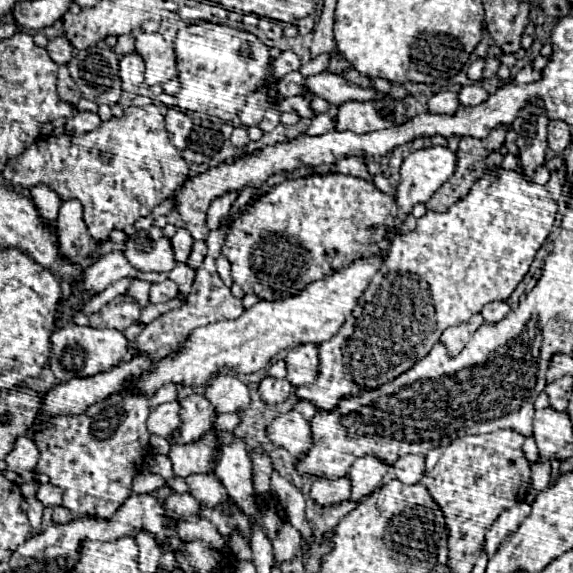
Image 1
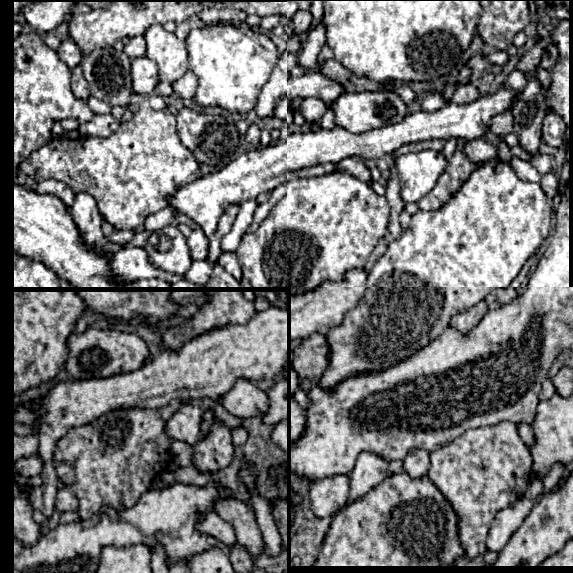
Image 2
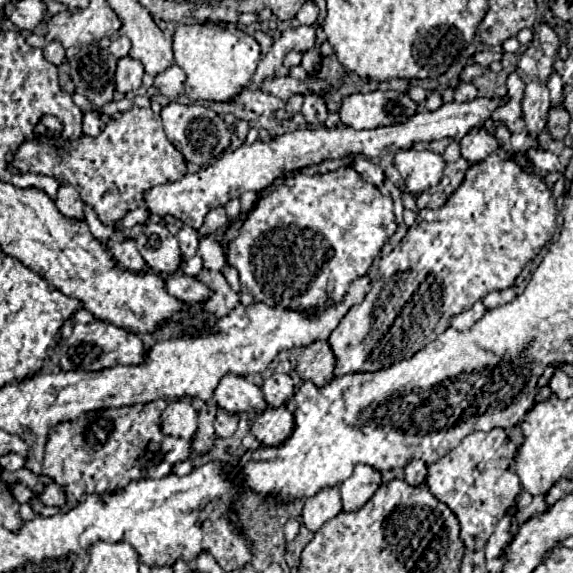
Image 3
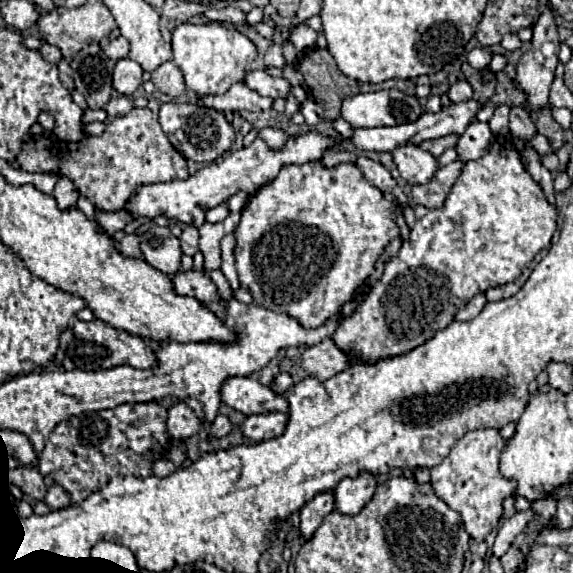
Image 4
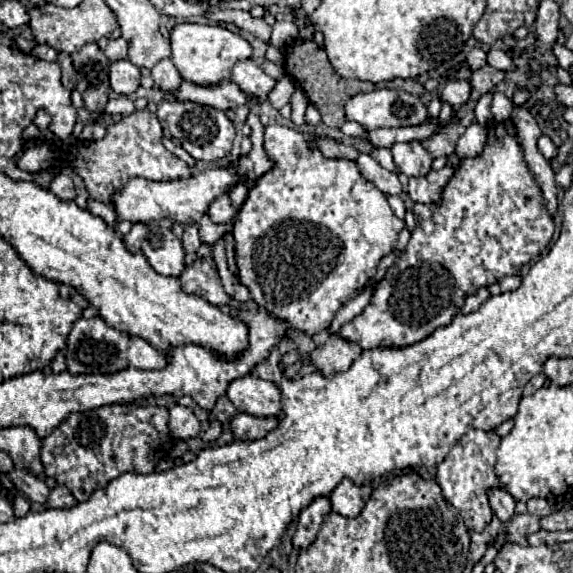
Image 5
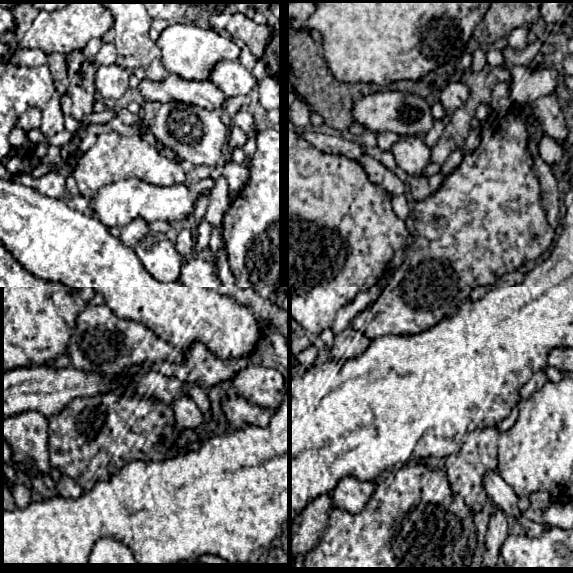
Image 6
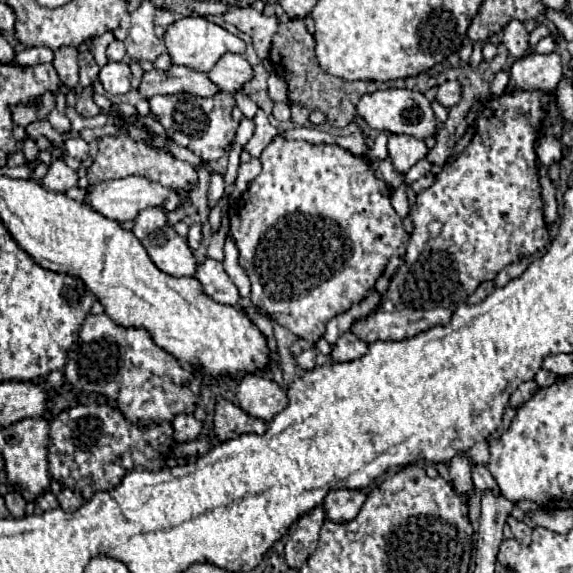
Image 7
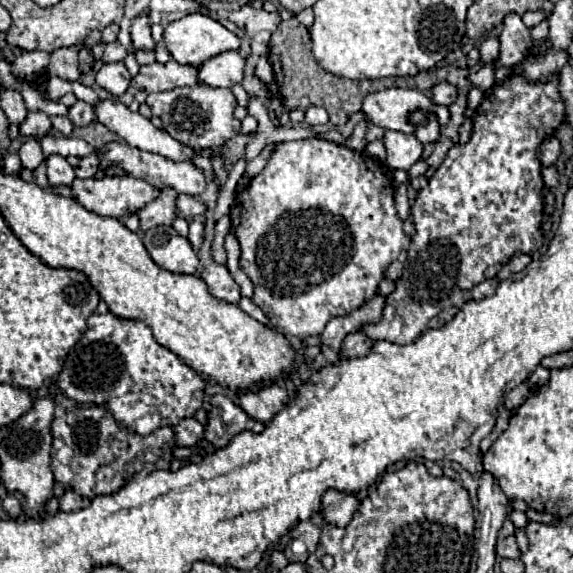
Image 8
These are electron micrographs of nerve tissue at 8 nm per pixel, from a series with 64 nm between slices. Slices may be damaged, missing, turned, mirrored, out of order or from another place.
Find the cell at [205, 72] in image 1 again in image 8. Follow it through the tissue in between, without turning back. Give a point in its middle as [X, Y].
[196, 38]

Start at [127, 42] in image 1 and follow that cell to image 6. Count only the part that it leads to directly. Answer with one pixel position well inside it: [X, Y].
[107, 57]

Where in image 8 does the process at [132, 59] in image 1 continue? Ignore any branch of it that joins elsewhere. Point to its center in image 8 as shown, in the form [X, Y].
[114, 78]

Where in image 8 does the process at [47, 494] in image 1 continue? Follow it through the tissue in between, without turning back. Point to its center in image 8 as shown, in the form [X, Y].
[71, 501]

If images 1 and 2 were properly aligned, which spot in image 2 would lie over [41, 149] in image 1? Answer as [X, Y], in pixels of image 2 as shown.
[54, 151]

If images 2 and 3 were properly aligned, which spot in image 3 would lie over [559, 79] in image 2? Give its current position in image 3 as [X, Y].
[563, 78]

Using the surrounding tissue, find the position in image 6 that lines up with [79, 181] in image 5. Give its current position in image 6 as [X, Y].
[71, 185]

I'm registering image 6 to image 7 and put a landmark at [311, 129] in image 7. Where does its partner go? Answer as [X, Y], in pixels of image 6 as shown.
[313, 131]

